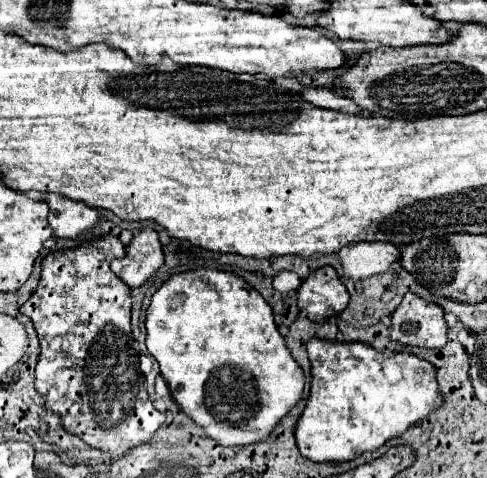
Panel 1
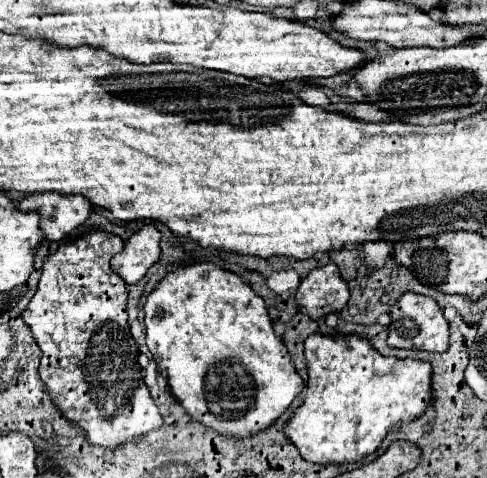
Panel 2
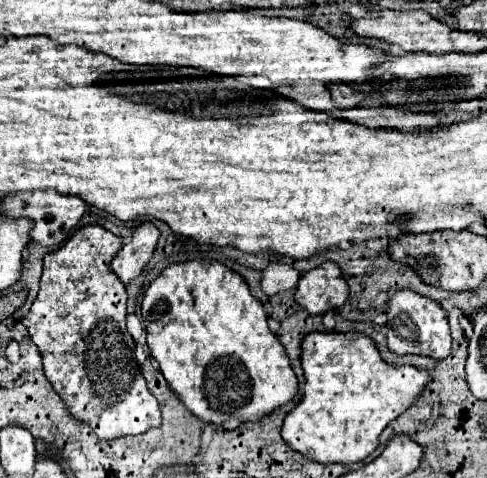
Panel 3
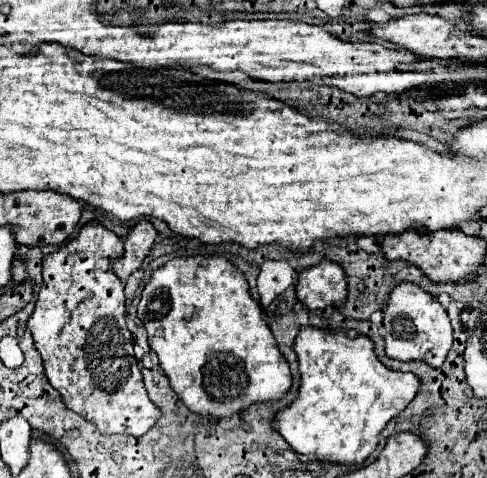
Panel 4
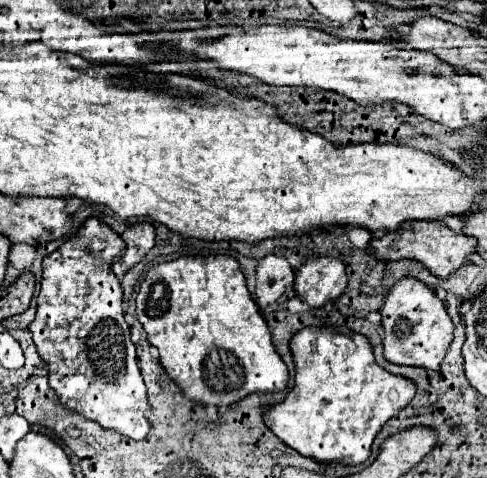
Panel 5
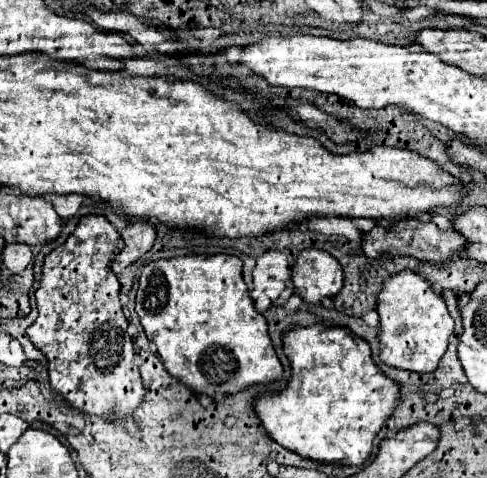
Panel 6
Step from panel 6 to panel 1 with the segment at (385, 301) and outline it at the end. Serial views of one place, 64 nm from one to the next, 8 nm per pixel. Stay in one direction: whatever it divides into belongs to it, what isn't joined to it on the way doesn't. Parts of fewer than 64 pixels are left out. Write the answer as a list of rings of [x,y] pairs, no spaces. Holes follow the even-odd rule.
[[[408,292],[400,306],[392,312],[390,340],[404,346],[444,348],[448,338],[444,310],[412,292]]]

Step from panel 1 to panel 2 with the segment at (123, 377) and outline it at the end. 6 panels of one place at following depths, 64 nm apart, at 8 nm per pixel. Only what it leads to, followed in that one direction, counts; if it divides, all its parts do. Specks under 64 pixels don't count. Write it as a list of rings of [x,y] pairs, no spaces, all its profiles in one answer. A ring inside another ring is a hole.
[[[90,230],[76,240],[60,244],[54,254],[44,258],[38,290],[22,312],[22,320],[32,330],[32,336],[42,350],[40,378],[54,404],[70,422],[86,430],[92,444],[104,448],[118,448],[120,444],[162,426],[162,416],[144,384],[142,368],[138,364],[138,346],[128,330],[126,284],[110,268],[110,258],[120,252],[122,246],[122,238],[104,230]]]

